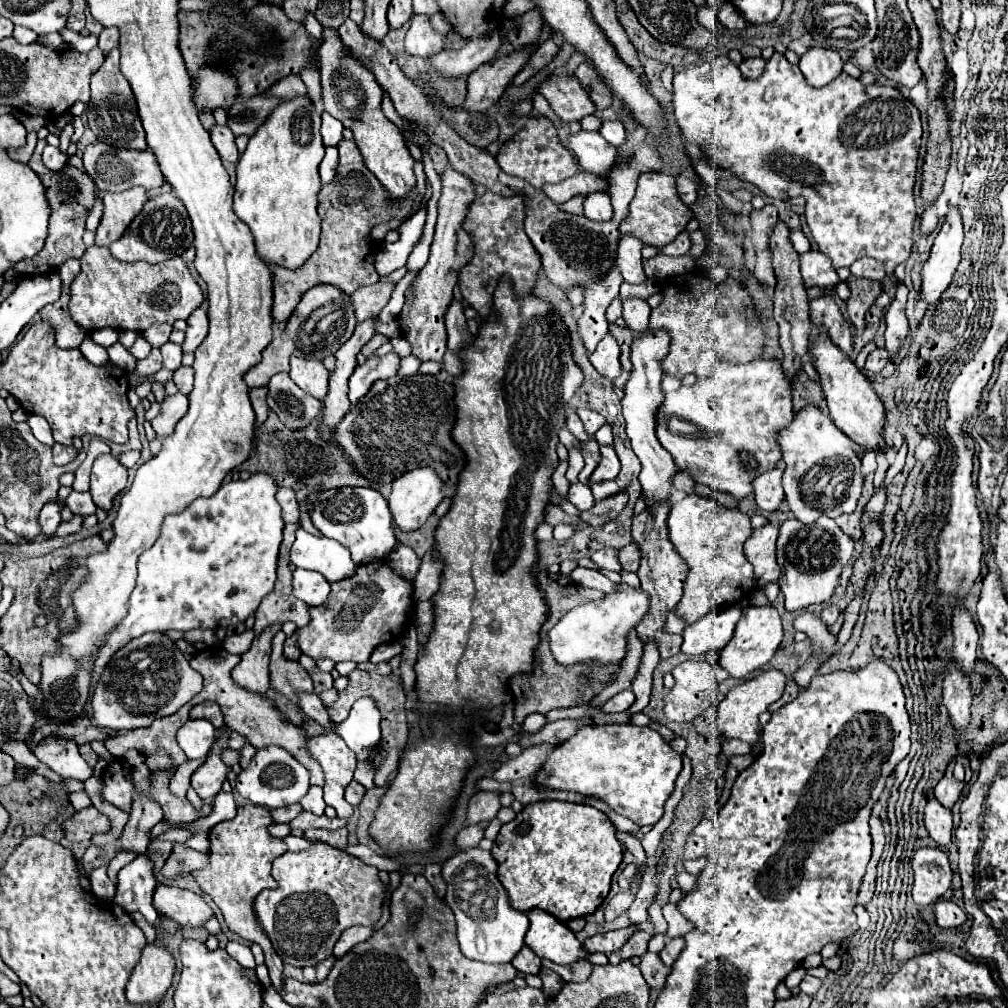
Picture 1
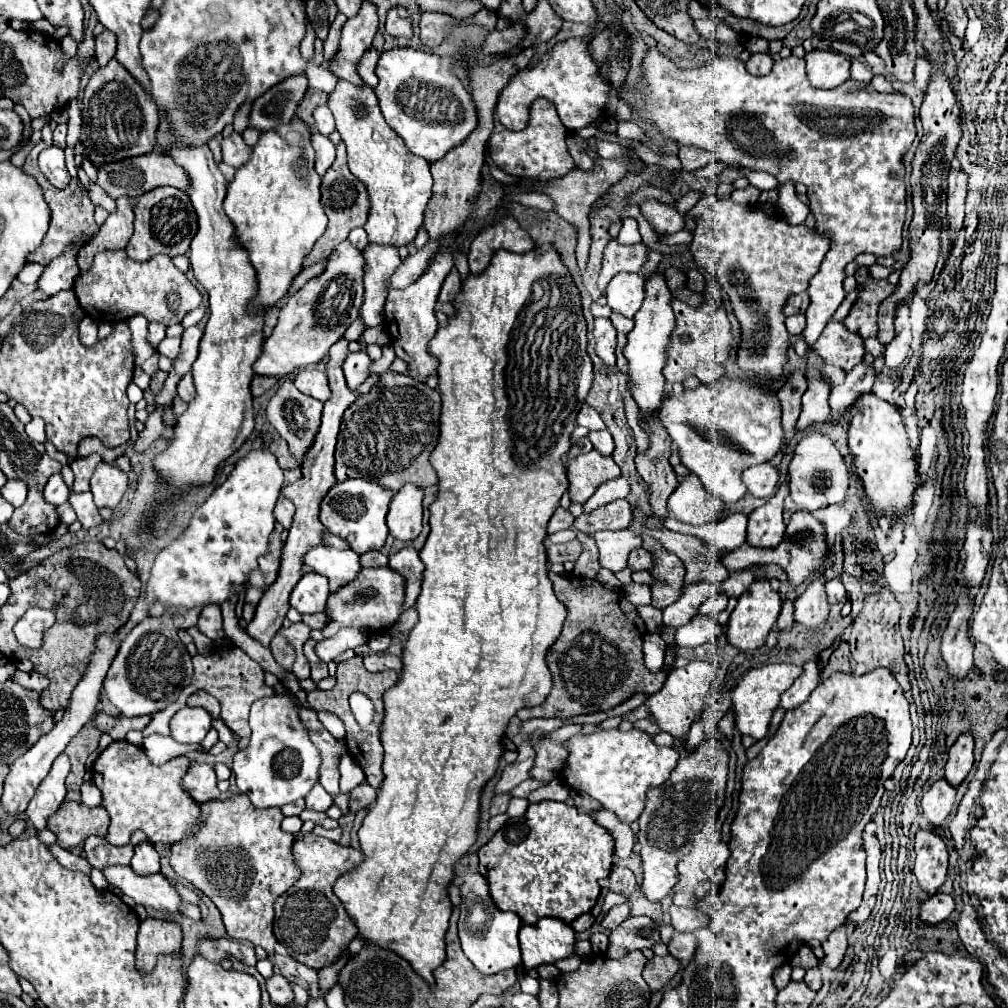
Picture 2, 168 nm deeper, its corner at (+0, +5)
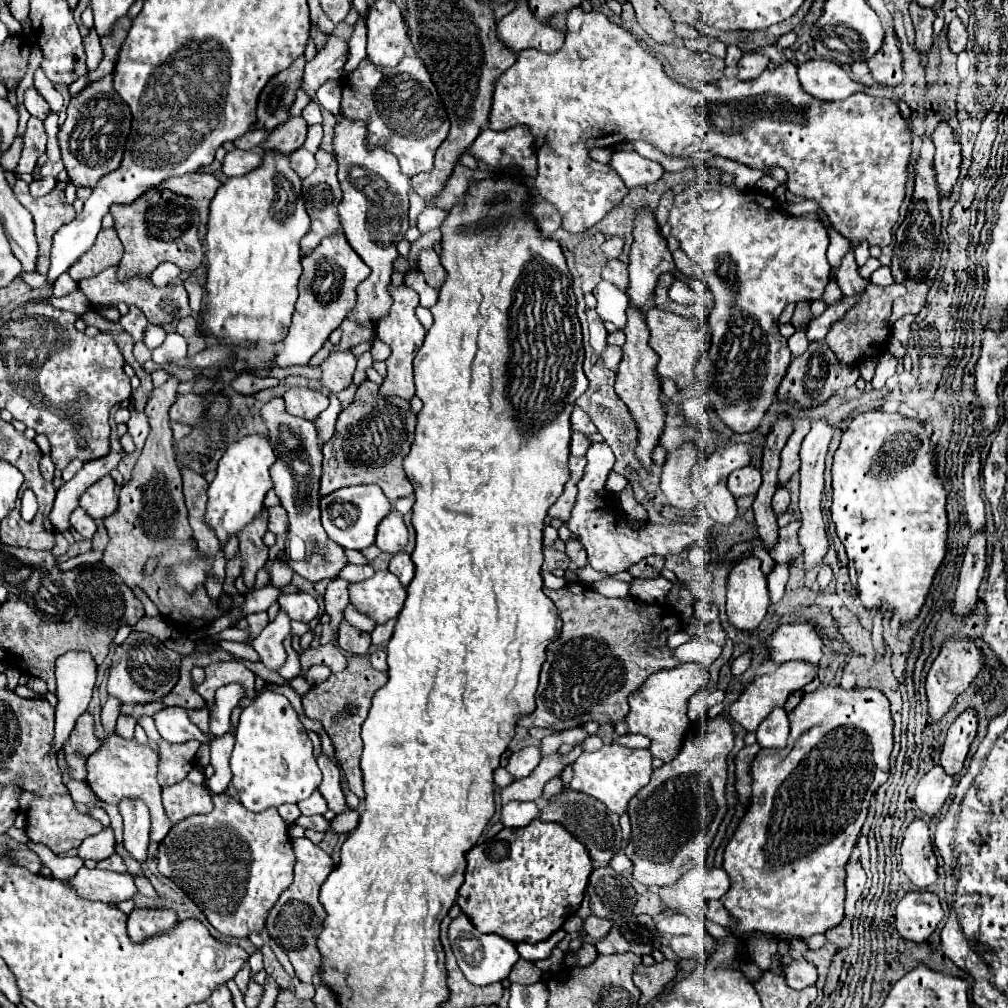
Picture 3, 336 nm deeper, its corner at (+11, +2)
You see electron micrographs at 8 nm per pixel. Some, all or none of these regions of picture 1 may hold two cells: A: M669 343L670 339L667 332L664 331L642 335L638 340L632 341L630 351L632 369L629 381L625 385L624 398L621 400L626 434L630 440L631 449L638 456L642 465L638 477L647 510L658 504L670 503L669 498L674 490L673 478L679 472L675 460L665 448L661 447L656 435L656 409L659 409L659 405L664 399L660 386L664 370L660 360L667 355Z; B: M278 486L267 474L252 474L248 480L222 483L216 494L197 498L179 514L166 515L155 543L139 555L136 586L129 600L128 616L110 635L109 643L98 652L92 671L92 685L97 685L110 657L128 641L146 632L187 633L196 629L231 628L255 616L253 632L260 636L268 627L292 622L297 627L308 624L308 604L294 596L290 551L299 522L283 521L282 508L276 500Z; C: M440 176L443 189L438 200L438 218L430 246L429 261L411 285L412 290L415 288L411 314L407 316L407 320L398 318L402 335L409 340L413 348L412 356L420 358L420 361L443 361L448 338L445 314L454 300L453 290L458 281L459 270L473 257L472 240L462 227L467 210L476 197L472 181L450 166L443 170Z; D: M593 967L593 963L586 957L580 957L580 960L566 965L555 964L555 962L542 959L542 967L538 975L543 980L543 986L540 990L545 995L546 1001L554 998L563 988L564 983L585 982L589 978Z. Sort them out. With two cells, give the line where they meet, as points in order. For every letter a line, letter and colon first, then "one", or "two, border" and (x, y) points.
A: one
B: two, border (286, 523), (282, 529), (278, 549), (274, 585), (254, 614)
C: one
D: two, border (542, 967), (552, 970), (564, 982)

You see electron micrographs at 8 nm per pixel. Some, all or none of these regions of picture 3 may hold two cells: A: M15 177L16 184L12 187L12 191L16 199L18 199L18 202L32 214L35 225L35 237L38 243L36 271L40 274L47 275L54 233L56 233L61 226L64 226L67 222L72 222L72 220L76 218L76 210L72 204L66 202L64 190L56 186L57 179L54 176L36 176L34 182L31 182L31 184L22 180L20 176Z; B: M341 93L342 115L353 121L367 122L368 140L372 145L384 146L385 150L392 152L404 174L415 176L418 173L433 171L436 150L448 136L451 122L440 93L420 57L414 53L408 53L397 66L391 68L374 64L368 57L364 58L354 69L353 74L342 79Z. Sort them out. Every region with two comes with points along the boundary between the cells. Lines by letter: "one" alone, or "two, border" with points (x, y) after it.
A: two, border (29, 184), (28, 189), (35, 196), (44, 195), (55, 185)
B: one

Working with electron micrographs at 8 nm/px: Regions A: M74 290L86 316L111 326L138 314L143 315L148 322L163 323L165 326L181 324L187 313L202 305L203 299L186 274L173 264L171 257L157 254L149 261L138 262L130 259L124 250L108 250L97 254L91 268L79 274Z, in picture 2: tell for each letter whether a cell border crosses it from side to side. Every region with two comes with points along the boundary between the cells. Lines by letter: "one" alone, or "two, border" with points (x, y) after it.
A: one

